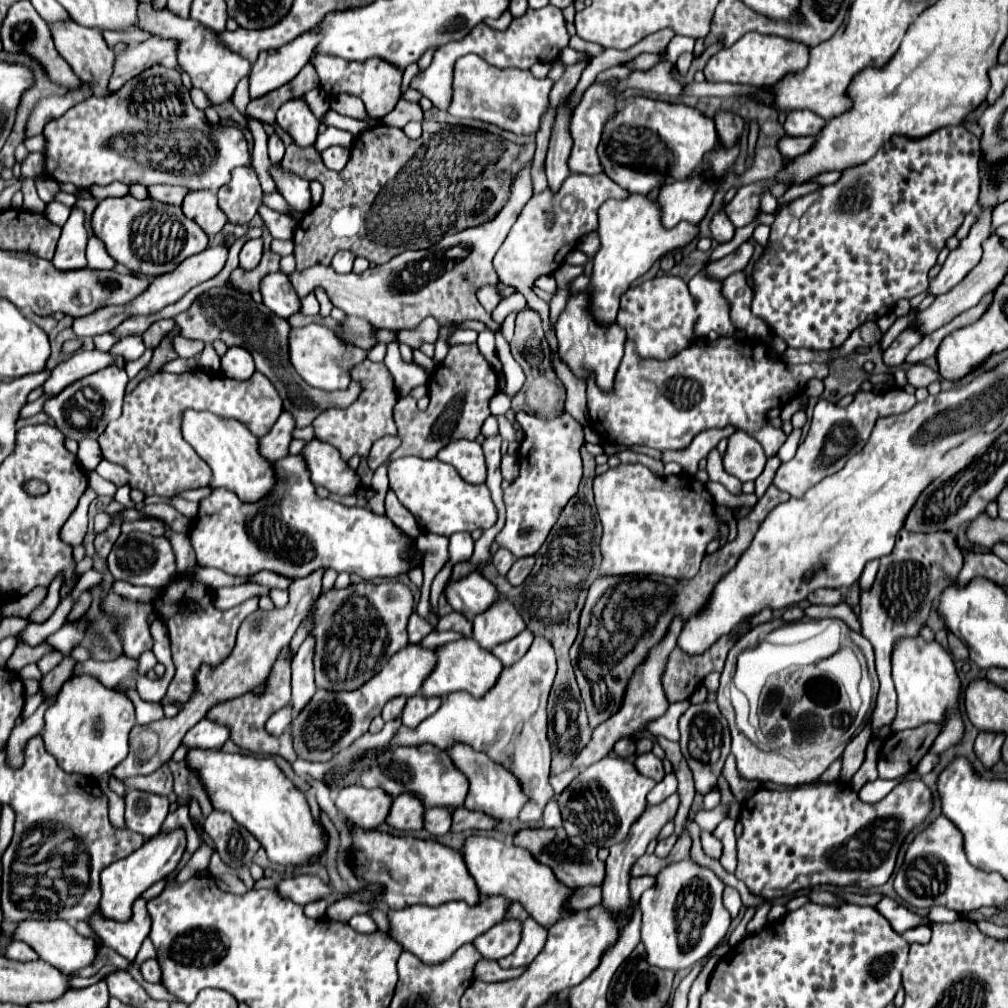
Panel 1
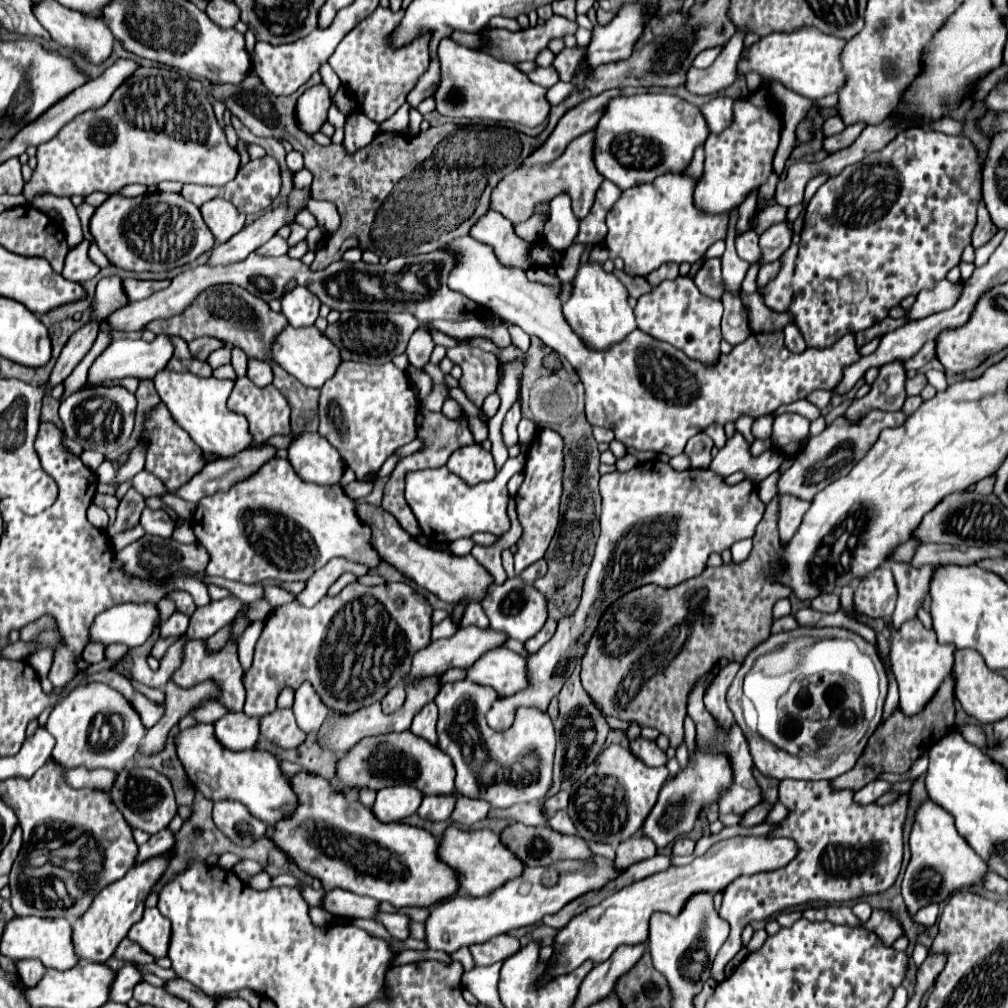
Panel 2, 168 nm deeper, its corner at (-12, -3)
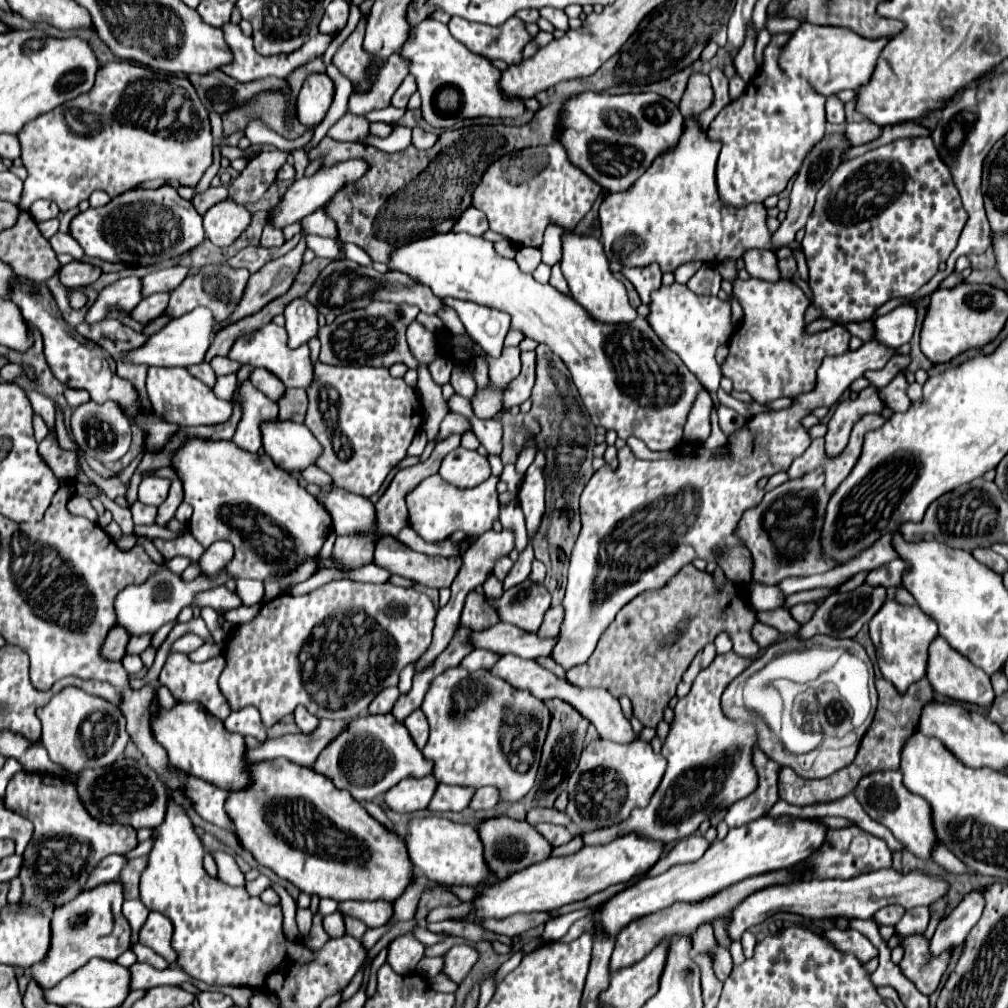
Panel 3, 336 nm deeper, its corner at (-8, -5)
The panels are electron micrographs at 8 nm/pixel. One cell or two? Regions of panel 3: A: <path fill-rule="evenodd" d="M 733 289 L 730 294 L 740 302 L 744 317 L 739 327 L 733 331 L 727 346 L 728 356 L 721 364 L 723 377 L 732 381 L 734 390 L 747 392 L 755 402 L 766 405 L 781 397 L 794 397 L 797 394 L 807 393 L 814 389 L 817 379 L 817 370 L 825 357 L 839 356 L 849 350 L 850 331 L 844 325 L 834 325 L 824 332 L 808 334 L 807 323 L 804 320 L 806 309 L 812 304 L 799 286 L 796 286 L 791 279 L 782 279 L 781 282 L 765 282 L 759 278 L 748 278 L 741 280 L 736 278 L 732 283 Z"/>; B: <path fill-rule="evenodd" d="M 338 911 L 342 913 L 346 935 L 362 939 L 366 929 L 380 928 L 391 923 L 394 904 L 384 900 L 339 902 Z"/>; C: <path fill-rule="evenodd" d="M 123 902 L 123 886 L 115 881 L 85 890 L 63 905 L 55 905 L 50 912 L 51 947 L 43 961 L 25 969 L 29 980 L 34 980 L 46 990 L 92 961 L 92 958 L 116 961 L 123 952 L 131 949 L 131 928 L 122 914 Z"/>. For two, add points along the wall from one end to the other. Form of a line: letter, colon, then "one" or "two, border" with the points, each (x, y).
A: one
B: two, border (342, 913), (359, 919), (367, 928)
C: one

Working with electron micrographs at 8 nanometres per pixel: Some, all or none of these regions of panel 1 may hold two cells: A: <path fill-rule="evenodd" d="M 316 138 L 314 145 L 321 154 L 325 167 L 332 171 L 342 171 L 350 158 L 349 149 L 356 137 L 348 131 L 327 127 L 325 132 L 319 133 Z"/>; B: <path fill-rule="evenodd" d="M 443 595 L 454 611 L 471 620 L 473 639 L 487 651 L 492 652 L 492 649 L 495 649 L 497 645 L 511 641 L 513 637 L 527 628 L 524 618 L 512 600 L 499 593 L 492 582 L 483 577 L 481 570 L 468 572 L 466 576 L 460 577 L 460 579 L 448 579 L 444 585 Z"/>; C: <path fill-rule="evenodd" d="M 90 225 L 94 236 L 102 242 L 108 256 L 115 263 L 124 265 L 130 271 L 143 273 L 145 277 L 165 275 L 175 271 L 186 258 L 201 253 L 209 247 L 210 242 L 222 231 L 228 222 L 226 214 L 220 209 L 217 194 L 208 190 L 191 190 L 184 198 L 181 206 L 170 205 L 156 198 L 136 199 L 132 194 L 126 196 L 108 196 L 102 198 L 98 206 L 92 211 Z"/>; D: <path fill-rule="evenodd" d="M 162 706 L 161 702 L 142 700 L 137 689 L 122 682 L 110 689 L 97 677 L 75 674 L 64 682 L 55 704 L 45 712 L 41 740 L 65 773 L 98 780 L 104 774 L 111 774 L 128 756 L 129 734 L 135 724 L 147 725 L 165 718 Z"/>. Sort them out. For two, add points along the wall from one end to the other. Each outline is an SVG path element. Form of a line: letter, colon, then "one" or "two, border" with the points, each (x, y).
A: two, border (348, 149), (342, 145), (332, 145), (326, 147), (321, 153)
B: two, border (499, 593), (496, 599), (478, 612), (472, 620)
C: two, border (181, 206), (181, 210), (201, 228), (208, 237), (209, 242)
D: two, border (113, 690), (120, 693), (123, 692), (131, 701), (134, 707), (134, 720), (136, 723)

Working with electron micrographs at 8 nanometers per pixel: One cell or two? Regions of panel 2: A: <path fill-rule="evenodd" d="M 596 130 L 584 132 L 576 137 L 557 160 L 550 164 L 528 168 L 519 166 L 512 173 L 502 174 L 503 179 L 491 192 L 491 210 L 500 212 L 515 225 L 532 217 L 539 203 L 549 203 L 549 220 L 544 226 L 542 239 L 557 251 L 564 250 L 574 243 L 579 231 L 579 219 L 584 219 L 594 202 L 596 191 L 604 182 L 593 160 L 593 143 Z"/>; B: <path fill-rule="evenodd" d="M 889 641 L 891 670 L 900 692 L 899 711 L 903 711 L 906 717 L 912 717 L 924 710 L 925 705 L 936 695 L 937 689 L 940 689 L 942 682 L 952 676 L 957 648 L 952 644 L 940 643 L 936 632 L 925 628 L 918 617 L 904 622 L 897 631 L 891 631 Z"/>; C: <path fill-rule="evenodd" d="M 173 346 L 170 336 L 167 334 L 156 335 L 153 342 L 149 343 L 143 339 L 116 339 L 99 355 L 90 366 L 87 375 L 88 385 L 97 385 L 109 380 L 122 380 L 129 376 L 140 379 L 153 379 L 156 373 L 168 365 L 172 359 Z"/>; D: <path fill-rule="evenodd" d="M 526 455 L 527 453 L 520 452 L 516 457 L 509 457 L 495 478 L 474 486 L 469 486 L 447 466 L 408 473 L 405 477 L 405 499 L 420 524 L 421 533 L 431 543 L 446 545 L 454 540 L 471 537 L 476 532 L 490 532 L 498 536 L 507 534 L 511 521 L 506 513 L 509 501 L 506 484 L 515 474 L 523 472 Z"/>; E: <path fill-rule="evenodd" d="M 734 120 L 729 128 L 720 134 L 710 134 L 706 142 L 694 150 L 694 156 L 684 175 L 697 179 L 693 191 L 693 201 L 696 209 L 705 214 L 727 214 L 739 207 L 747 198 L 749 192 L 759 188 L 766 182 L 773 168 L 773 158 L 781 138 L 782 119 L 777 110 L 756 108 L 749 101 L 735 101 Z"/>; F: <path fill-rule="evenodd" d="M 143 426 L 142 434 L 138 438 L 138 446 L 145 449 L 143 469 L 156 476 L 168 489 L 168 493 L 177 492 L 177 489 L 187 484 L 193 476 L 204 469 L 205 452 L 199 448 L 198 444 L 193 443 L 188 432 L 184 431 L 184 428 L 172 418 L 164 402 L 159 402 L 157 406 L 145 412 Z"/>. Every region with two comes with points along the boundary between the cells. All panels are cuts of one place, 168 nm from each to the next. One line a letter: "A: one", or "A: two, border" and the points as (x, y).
A: two, border (548, 202), (560, 192), (566, 193), (571, 200), (571, 210), (578, 219)
B: one
C: one
D: one
E: two, border (703, 144), (705, 155), (703, 172), (698, 179)
F: one

